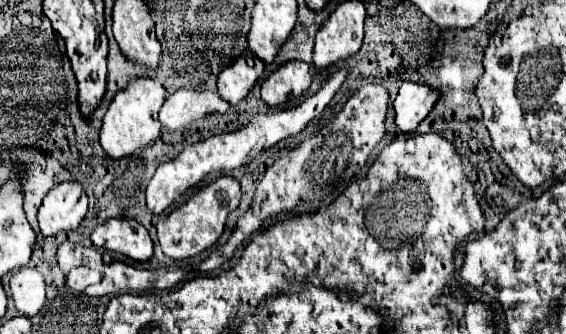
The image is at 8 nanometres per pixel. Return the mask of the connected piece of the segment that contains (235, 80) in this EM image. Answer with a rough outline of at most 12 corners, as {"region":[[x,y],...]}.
{"region":[[246,51],[218,75],[218,93],[236,105],[264,63]]}

